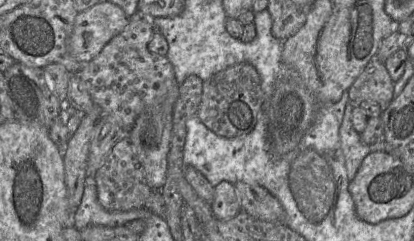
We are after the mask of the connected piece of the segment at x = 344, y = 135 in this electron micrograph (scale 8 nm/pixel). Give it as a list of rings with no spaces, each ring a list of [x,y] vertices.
[[[349,100],[344,111],[339,129],[341,149],[345,159],[345,167],[349,181],[352,181],[365,157],[375,151],[385,151],[388,146],[384,140],[368,145],[362,142],[360,135],[352,125],[354,103]]]

